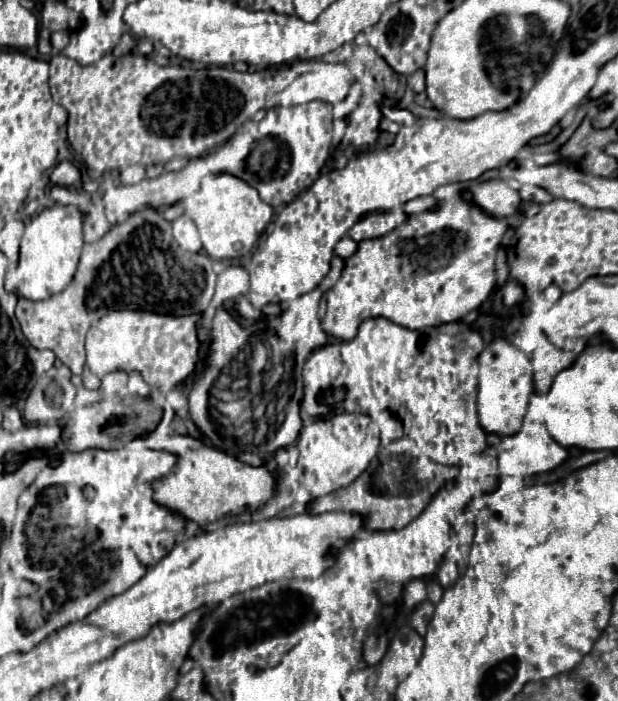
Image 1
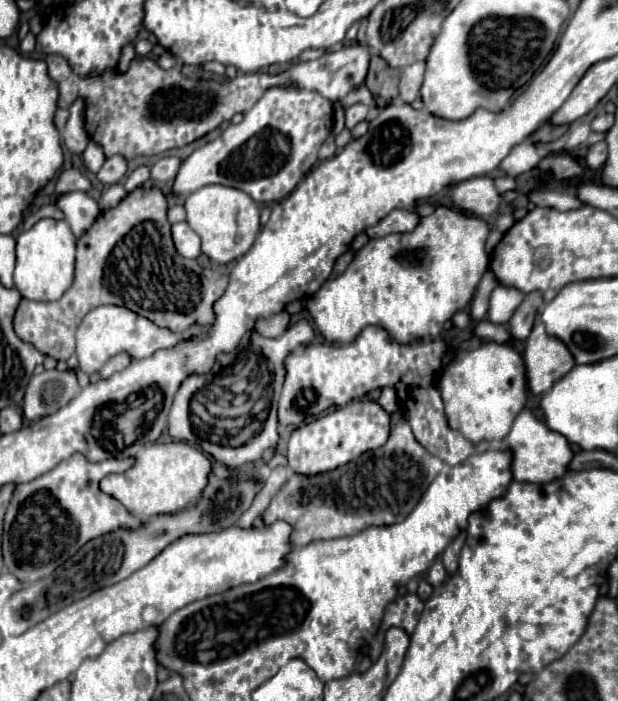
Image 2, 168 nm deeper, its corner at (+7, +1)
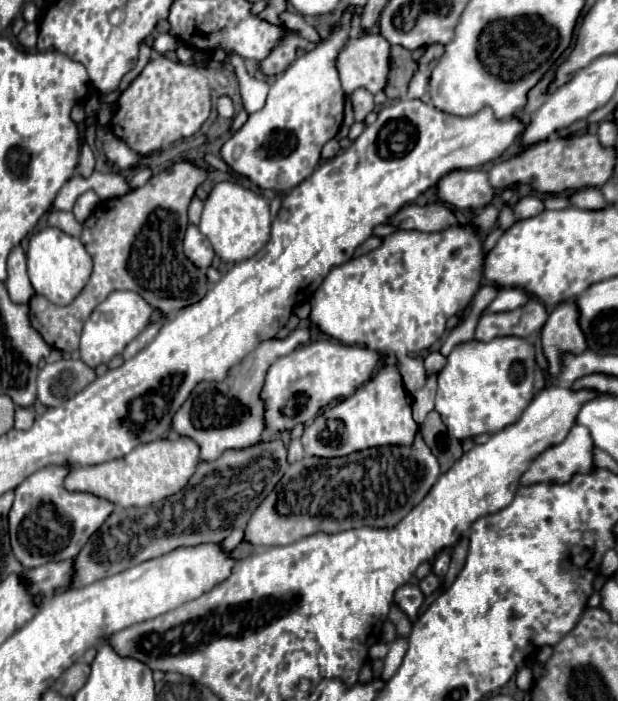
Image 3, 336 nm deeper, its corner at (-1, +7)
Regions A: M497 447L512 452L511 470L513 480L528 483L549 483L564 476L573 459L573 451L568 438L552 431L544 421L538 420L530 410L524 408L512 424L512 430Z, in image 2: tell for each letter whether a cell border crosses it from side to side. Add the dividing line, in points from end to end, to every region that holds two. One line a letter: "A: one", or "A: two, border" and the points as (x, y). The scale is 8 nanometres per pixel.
A: one

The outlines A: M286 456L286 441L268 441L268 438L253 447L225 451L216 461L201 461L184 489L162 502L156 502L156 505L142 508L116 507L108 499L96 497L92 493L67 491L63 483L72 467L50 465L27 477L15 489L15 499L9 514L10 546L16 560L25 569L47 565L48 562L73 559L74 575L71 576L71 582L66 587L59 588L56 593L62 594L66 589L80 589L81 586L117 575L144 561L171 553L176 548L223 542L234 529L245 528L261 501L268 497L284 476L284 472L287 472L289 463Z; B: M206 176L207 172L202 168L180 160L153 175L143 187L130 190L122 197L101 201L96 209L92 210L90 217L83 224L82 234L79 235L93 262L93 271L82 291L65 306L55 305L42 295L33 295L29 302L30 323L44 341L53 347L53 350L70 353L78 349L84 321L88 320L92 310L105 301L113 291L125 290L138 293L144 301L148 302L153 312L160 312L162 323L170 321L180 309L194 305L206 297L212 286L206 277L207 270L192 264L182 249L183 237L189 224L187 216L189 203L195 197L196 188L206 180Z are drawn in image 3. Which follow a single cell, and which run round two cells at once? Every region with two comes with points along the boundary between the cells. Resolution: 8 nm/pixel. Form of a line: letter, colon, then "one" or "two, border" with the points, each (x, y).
A: two, border (117, 508), (87, 539), (73, 558)
B: one

